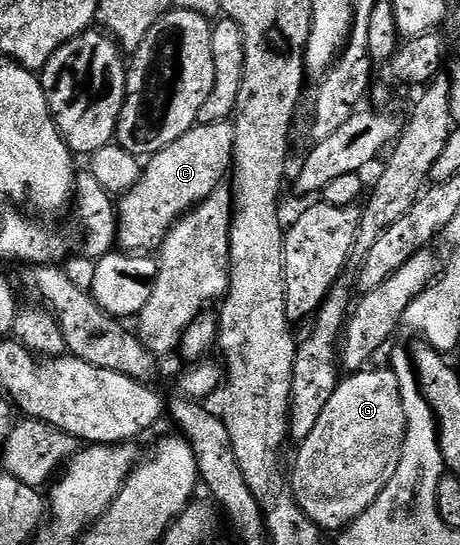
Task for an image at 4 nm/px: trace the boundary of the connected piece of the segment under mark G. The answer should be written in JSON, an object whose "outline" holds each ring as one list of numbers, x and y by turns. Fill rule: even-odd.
{"outline":[[361,369,341,378,334,397,326,401,326,409,322,409,322,417,318,417,318,425,314,425,314,430,299,444,296,464,290,467,292,492,298,505,302,505,306,517,322,529,343,529,353,523,378,498,382,489,386,489,390,477,398,473,398,461,402,461,406,421,398,377,391,369,372,370]]}

